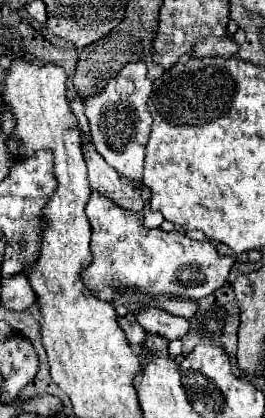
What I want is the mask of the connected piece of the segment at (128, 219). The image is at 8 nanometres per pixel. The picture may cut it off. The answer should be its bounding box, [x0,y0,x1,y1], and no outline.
[82,191,234,305]

